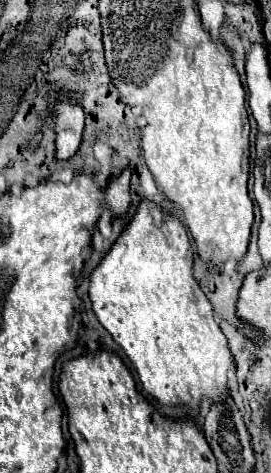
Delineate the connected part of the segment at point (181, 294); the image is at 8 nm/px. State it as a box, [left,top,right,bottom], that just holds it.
[89,201,235,411]

